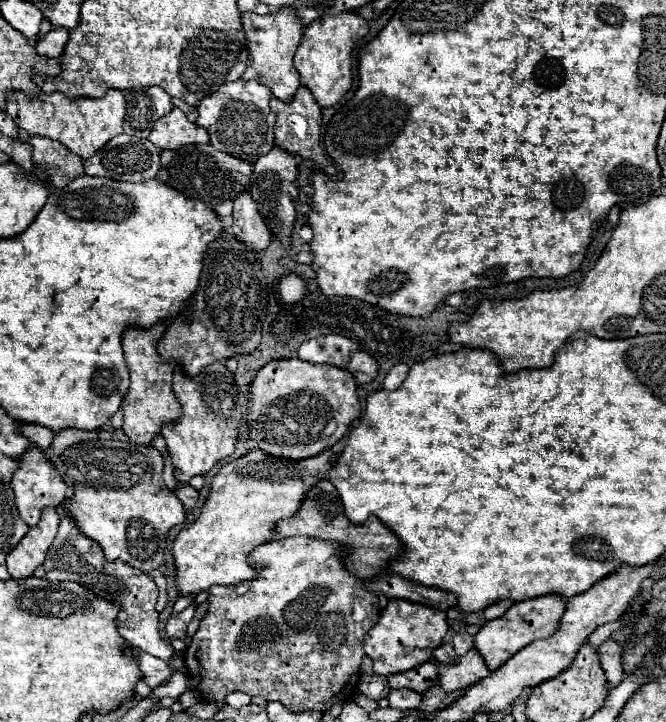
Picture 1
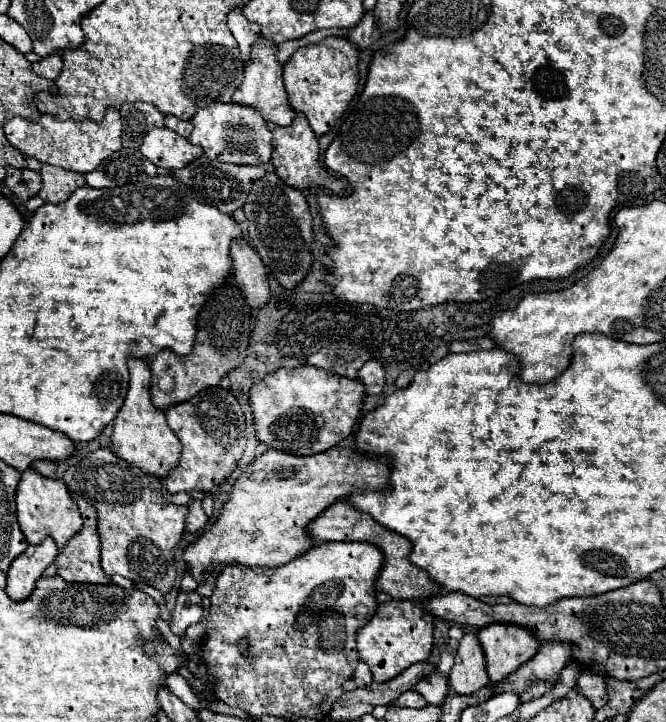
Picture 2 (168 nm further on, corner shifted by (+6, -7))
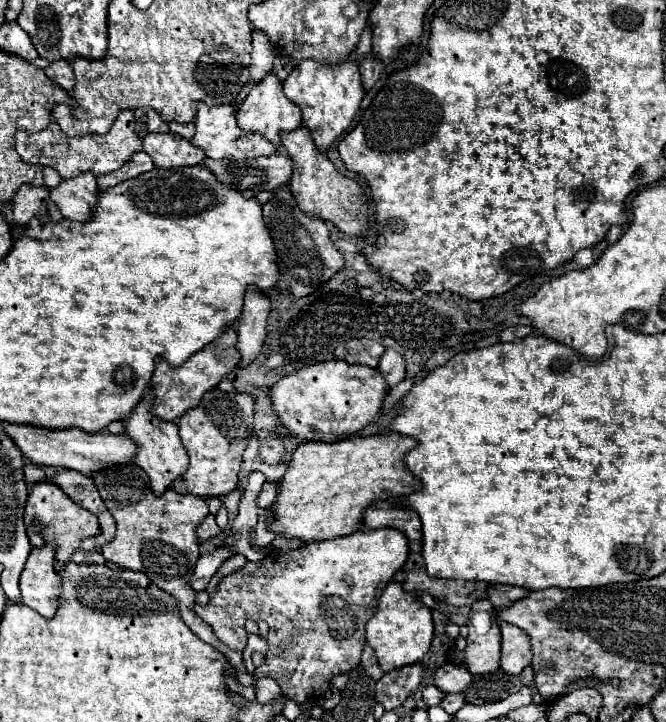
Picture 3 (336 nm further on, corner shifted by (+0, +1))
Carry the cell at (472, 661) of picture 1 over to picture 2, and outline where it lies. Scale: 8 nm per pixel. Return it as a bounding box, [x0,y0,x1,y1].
[448,634,488,694]

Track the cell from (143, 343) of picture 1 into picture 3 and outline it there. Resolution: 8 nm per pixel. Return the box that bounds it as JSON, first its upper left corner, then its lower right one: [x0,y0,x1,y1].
[126,392,188,496]

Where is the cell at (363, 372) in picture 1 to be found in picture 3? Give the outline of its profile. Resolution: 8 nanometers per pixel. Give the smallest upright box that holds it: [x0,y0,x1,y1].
[378,350,406,388]

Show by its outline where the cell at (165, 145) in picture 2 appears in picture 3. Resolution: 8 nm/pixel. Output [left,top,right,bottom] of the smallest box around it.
[144,134,206,168]

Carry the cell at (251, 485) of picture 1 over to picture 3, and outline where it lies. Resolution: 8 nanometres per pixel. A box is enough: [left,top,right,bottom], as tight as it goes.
[270,432,422,542]

